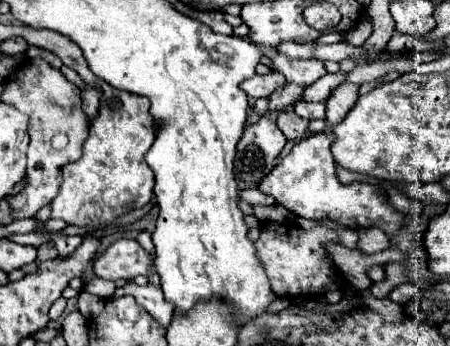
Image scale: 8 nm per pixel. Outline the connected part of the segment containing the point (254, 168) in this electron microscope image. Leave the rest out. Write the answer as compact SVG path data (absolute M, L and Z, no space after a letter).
M262 116L256 124L244 130L234 162L234 176L248 184L258 186L276 166L276 158L286 146L286 136L274 120Z

